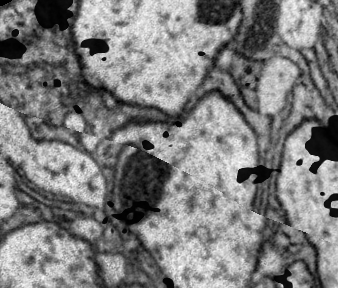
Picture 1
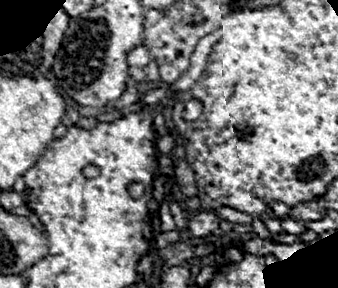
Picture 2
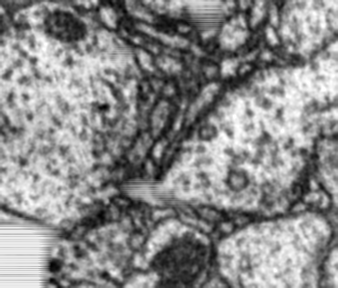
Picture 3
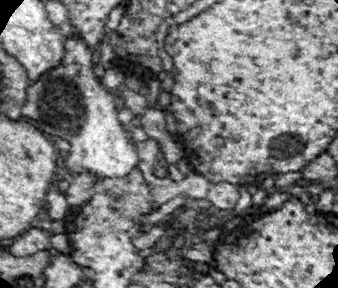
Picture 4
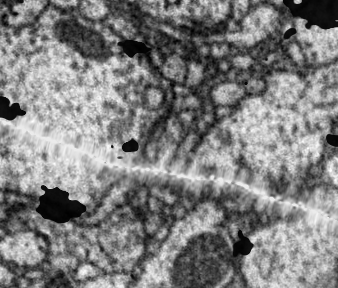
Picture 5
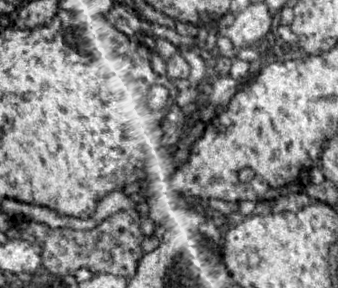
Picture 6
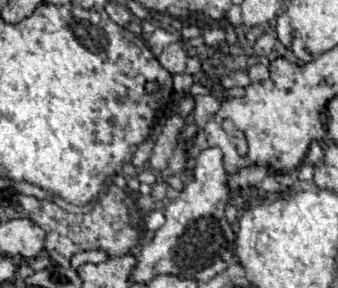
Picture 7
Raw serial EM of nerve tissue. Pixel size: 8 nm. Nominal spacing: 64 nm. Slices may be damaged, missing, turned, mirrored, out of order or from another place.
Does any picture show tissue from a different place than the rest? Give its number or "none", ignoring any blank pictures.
1

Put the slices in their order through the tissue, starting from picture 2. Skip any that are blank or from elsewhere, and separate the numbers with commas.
2, 3, 6, 5, 7, 4

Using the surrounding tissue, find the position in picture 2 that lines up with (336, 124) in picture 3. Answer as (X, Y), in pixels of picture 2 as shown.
(37, 272)

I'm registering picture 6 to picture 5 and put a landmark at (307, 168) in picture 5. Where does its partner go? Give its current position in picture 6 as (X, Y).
(306, 163)

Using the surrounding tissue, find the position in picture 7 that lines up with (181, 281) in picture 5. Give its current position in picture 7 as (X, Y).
(176, 266)

